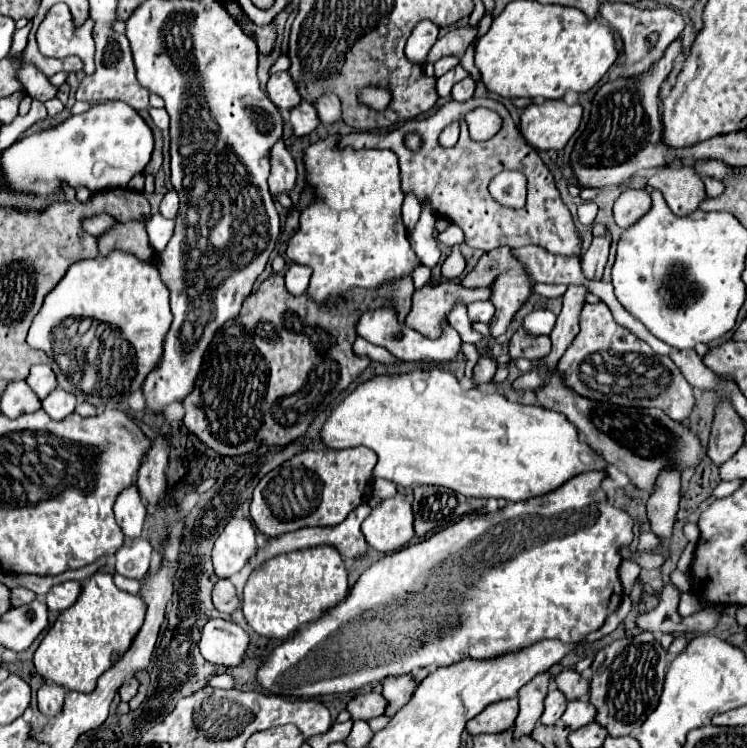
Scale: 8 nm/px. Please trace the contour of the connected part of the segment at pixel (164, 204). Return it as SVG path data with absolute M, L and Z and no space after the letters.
M171 189L165 193L165 197L161 201L161 215L167 219L175 219L177 209L179 209L179 197L177 197L177 191Z

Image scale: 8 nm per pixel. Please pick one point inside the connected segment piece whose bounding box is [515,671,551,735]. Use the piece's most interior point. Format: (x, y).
(531, 697)

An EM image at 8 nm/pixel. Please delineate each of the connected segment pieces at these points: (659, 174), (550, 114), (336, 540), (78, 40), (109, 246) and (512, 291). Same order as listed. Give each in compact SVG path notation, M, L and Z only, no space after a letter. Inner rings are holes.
M693 165L661 167L649 177L649 187L659 189L675 215L687 215L695 211L705 199L703 179Z
M545 101L541 105L531 103L523 113L521 113L521 133L525 141L537 149L563 149L567 141L573 137L581 123L581 105L567 105L565 101Z
M361 503L357 509L353 509L353 511L349 513L349 517L347 517L345 521L341 521L341 523L335 525L335 527L303 527L303 529L297 529L297 531L293 531L293 533L283 533L283 535L279 535L279 537L269 537L267 543L265 543L265 547L257 549L257 553L249 559L247 567L249 567L249 569L255 569L255 567L261 565L263 561L267 561L267 559L271 559L271 557L275 557L275 555L279 555L279 553L289 553L289 551L293 551L293 549L305 549L305 547L317 547L317 545L333 545L333 547L337 547L337 549L341 551L341 555L343 555L345 559L357 559L359 555L367 553L367 547L369 547L367 541L365 541L365 537L363 537L363 533L361 533L361 523L363 523L363 519L365 519L369 513L371 513L369 503Z
M57 3L53 5L45 19L41 21L39 29L37 29L37 43L43 55L47 57L63 57L63 53L73 53L83 61L83 71L87 75L93 73L93 19L87 19L81 27L73 27L71 23L71 15L69 15L69 7L65 7L65 3Z
M127 221L127 223L115 223L111 229L107 229L99 237L99 253L107 255L113 249L129 251L141 261L153 261L157 263L155 251L149 247L147 231L141 221Z
M499 247L493 251L487 251L477 267L461 281L463 287L493 287L493 299L491 303L497 307L493 319L489 321L489 329L491 329L491 339L503 335L513 319L513 315L517 313L517 309L527 301L527 297L531 295L531 279L529 275L525 275L525 271L521 271L517 267L517 259L511 259L511 249L509 247Z

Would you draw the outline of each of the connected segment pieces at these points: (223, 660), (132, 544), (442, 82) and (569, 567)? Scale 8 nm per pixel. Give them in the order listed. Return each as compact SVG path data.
M209 619L203 627L199 649L203 659L213 665L239 665L247 651L249 635L229 619Z
M137 537L131 539L127 545L123 545L115 553L115 569L119 575L125 575L129 579L143 579L149 571L151 561L151 545L147 539Z
M457 65L457 67L453 67L453 69L449 69L441 79L437 79L437 91L439 91L439 97L449 97L449 93L451 93L451 87L457 83L457 81L461 81L461 79L465 79L465 77L469 77L469 73L461 67L461 65Z
M605 471L581 473L547 495L541 495L541 497L529 499L529 501L521 501L521 503L507 503L507 507L497 509L495 513L487 513L487 511L469 513L461 521L423 539L421 543L407 545L405 549L385 555L383 559L379 559L377 563L373 563L369 569L363 571L363 575L357 579L357 583L353 585L353 589L341 603L327 609L319 619L307 623L291 639L277 645L271 651L271 655L259 665L257 683L271 695L315 697L315 695L353 691L367 683L377 683L381 679L385 679L387 675L413 673L421 667L453 665L455 661L461 661L467 655L473 659L491 659L491 657L497 657L497 655L503 655L509 651L517 651L521 647L529 647L531 643L541 641L541 639L559 639L563 643L581 641L587 633L599 629L605 623L607 615L619 607L621 597L623 597L623 587L619 581L619 565L623 561L621 547L627 547L633 541L633 519L625 511L615 509L607 501L607 493L601 489L603 479L607 479L607 477L609 475Z

